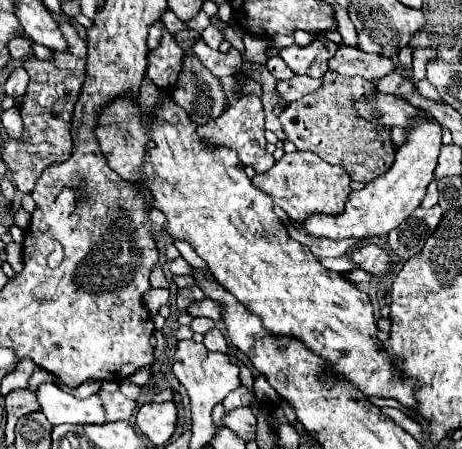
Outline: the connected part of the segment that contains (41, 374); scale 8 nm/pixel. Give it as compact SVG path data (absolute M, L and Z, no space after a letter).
M36 367L34 373L32 373L32 379L30 379L30 383L28 383L28 389L36 389L36 387L38 387L40 383L44 383L44 381L52 381L52 375L50 375L46 369Z

